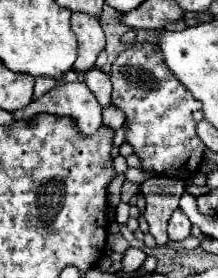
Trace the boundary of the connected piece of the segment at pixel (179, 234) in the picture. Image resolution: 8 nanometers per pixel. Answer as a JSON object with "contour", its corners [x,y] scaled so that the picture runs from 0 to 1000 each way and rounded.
{"contour":[[[807,748],[807,763],[780,784],[780,806],[771,806],[780,863],[844,863],[844,856],[862,856],[872,849],[872,813],[881,806],[872,806],[862,777],[826,748]]]}

